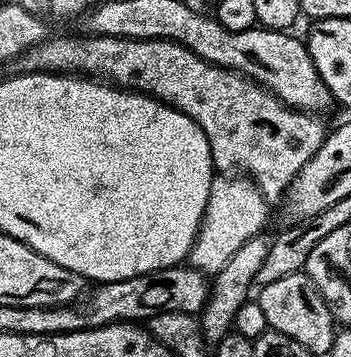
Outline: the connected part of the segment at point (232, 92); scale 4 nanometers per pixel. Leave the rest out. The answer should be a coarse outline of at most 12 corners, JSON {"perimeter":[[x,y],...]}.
{"perimeter":[[49,35],[20,72],[161,100],[212,167],[279,201],[322,146],[316,114],[175,40]]}

